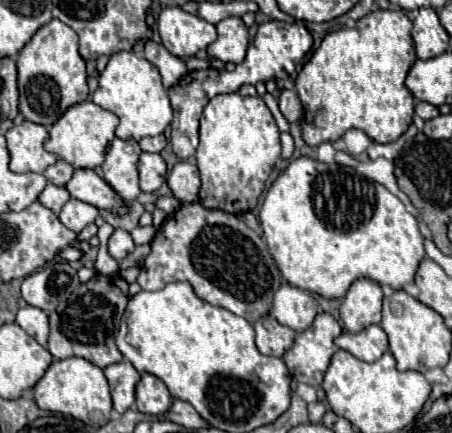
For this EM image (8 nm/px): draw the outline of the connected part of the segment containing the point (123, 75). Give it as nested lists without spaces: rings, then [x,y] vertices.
[[[119,51],[111,55],[105,71],[99,77],[99,87],[93,93],[93,103],[119,117],[117,137],[121,139],[131,137],[139,141],[143,137],[161,135],[173,119],[173,109],[167,91],[163,89],[159,69],[133,51]]]

